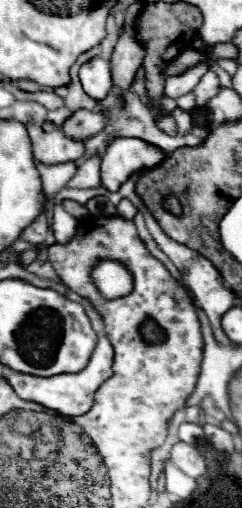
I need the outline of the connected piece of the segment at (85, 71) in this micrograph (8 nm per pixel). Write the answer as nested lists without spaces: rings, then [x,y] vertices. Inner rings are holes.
[[[94,57],[80,67],[80,81],[84,91],[94,99],[104,99],[112,89],[112,69],[110,61]]]

